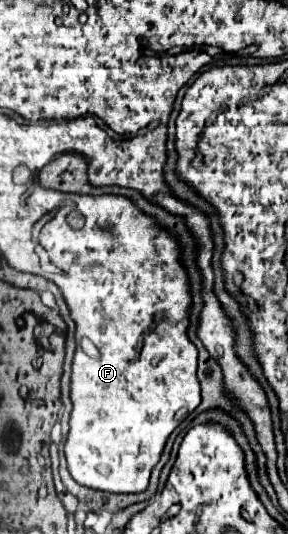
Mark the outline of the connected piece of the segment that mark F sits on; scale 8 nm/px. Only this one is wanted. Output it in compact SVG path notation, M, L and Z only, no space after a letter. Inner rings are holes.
M71 195L71 207L75 211L79 211L85 219L85 225L81 229L75 229L67 223L65 215L69 213L69 207L61 207L57 209L49 221L45 221L45 225L41 227L39 231L39 239L37 243L49 251L49 259L53 265L57 265L59 269L65 271L65 277L61 281L55 281L71 309L71 317L76 324L75 338L77 341L77 347L72 364L71 374L71 401L73 401L73 413L71 413L71 429L69 429L69 435L67 435L67 443L65 443L65 457L67 457L67 463L69 463L69 473L73 475L73 479L85 487L91 487L91 489L101 489L101 491L111 491L111 493L139 493L139 491L145 491L147 485L149 485L149 475L151 475L151 469L157 465L161 453L163 453L163 447L165 447L165 441L167 437L173 433L173 429L201 403L201 395L199 395L199 380L197 378L197 366L198 366L198 350L187 337L187 327L189 327L189 313L191 313L191 279L187 275L187 269L181 265L179 261L179 255L181 255L181 247L179 247L179 241L177 241L177 235L171 233L169 229L161 227L155 217L147 215L145 211L141 211L137 207L137 203L131 199L131 197L125 197L125 195ZM155 313L165 313L163 321L157 323L157 327L149 333L151 325L153 325L153 317Z

